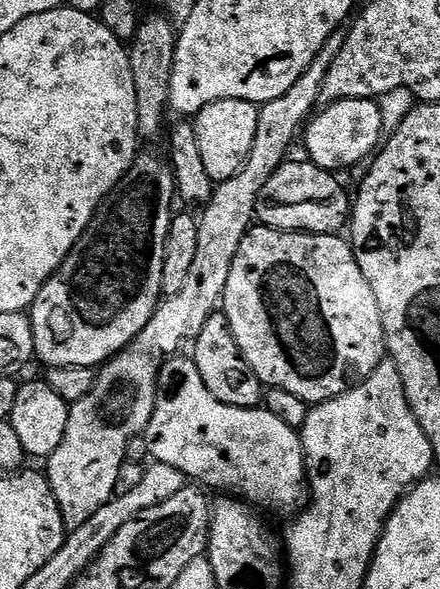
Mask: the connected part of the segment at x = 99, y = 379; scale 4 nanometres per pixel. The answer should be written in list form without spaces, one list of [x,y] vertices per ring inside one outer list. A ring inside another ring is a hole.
[[[341,36],[330,37],[328,43],[324,43],[324,47],[316,55],[316,59],[312,59],[300,80],[280,99],[268,101],[261,106],[256,139],[252,143],[252,151],[244,167],[236,175],[232,175],[232,179],[221,182],[201,210],[196,259],[192,259],[192,271],[188,271],[184,287],[180,287],[176,295],[165,298],[159,304],[139,337],[135,337],[122,352],[101,366],[100,372],[94,378],[92,391],[88,391],[88,395],[70,405],[64,439],[60,439],[60,447],[56,447],[56,451],[48,459],[48,480],[67,530],[73,531],[88,523],[88,519],[92,519],[92,515],[96,515],[96,511],[100,511],[100,507],[104,507],[115,496],[118,468],[128,457],[126,440],[137,433],[138,436],[145,434],[148,423],[154,417],[156,382],[160,377],[160,369],[154,366],[154,353],[176,352],[178,344],[186,340],[189,342],[201,331],[210,314],[219,308],[226,295],[228,275],[232,271],[232,263],[236,259],[240,243],[250,232],[255,220],[260,191],[264,183],[268,183],[268,179],[272,179],[274,172],[287,160],[286,152],[290,149],[290,143],[297,133],[299,136],[300,128],[311,116],[310,108],[313,107],[314,101],[316,105],[319,100],[328,67],[332,65],[332,59],[336,57],[341,46]],[[116,377],[130,377],[132,381],[136,381],[140,397],[132,419],[126,421],[126,425],[120,429],[106,431],[102,429],[100,409],[96,407],[102,401],[102,393],[108,393]]]

